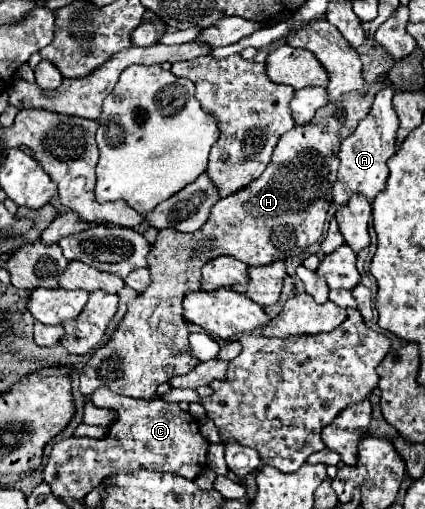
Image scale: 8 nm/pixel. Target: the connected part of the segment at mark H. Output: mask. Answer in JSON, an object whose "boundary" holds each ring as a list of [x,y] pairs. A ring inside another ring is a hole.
{"boundary":[[[378,78],[374,90],[366,94],[346,94],[342,102],[328,102],[304,126],[286,132],[260,178],[246,188],[214,204],[210,220],[198,232],[176,232],[164,228],[148,254],[152,282],[136,300],[128,302],[128,312],[106,346],[98,348],[80,372],[80,392],[92,396],[98,388],[108,388],[120,396],[152,400],[162,382],[190,372],[198,360],[188,348],[188,328],[182,316],[186,292],[201,290],[201,270],[208,260],[232,256],[246,266],[266,266],[274,260],[300,256],[316,244],[324,230],[324,220],[332,204],[332,188],[338,174],[338,148],[358,122],[370,112],[374,94],[388,84]]]}

